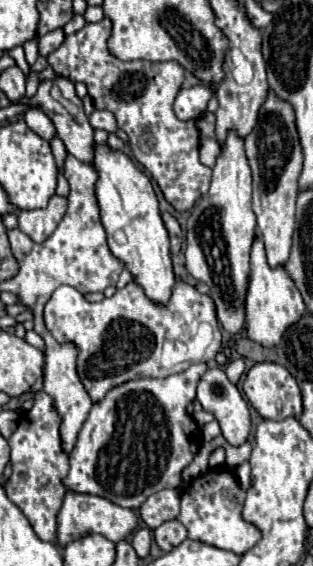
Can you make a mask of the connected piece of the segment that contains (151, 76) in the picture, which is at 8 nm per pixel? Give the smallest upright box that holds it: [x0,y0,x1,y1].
[48,18,212,210]

